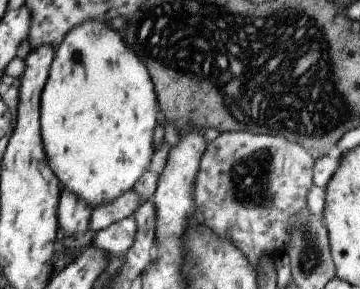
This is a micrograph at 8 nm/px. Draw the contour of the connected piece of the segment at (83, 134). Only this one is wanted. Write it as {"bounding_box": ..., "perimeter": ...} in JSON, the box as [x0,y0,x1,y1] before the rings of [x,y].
{"bounding_box":[40,19,161,208],"perimeter":[[[91,19],[87,20],[87,22],[81,22],[73,30],[69,30],[69,34],[63,38],[63,42],[54,51],[54,59],[48,72],[40,105],[40,129],[50,167],[54,170],[59,180],[63,182],[65,188],[69,188],[71,192],[75,192],[78,198],[82,198],[92,208],[105,204],[122,195],[124,192],[131,191],[139,176],[148,170],[155,151],[152,145],[154,141],[154,128],[156,127],[158,118],[161,116],[156,90],[154,89],[153,82],[151,82],[151,78],[149,78],[149,72],[147,72],[145,64],[135,56],[133,50],[129,50],[129,46],[119,36],[119,32],[113,30],[113,28],[109,28],[105,22]]]}

